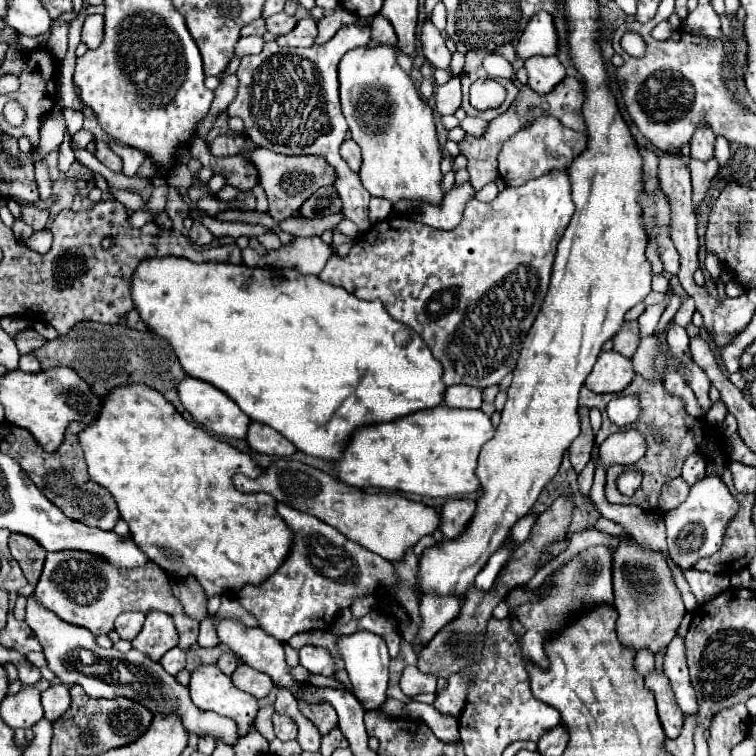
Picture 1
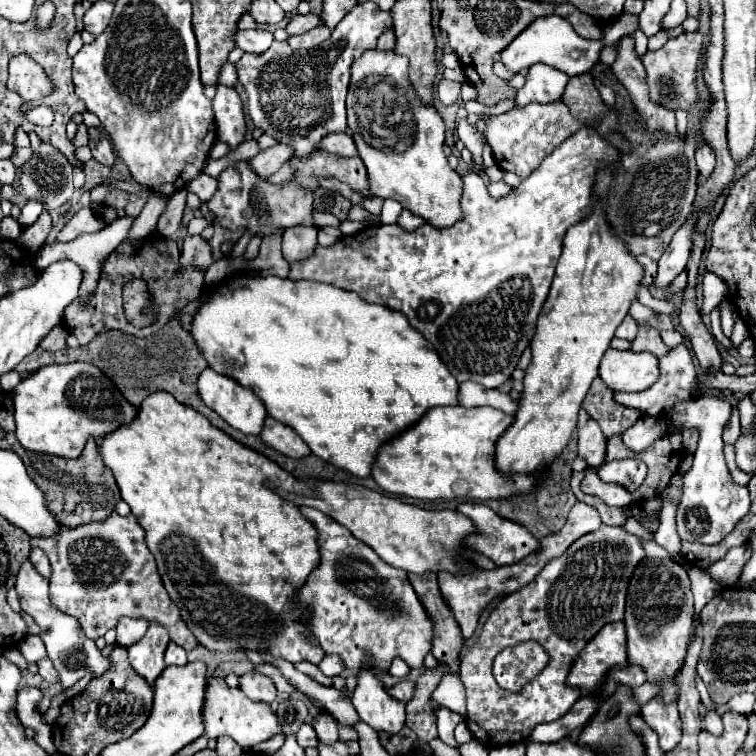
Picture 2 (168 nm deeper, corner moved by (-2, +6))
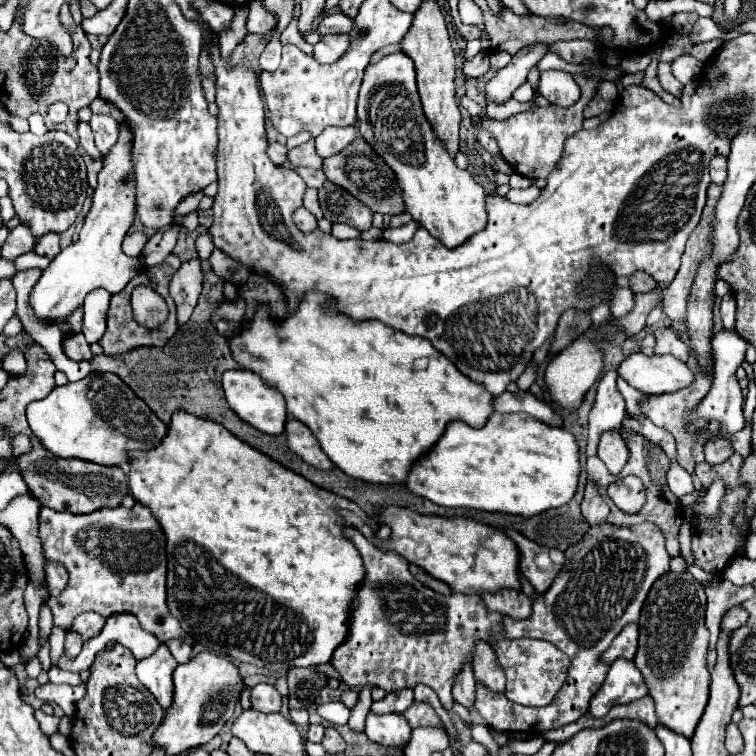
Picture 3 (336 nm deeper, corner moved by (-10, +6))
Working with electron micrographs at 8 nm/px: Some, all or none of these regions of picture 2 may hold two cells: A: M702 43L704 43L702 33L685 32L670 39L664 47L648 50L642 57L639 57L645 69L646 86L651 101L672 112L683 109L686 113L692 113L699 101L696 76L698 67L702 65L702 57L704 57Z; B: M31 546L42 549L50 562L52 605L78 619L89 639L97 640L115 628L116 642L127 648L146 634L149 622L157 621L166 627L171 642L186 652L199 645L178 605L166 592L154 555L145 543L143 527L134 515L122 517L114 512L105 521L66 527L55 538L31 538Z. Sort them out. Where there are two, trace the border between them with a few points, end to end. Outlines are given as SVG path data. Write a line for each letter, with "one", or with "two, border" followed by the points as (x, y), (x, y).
A: one
B: two, border (148, 622), (142, 616), (123, 615), (116, 622), (115, 627)

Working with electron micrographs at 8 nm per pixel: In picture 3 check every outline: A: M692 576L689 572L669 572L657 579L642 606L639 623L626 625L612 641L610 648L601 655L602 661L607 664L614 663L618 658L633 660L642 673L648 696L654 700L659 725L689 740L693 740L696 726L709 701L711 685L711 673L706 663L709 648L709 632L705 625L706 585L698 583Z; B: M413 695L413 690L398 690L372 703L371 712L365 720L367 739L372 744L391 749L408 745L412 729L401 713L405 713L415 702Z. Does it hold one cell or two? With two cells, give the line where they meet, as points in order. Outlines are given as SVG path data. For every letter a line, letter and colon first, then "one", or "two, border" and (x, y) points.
A: two, border (638, 624), (638, 643), (633, 660)
B: two, border (370, 713), (385, 713), (400, 714)

